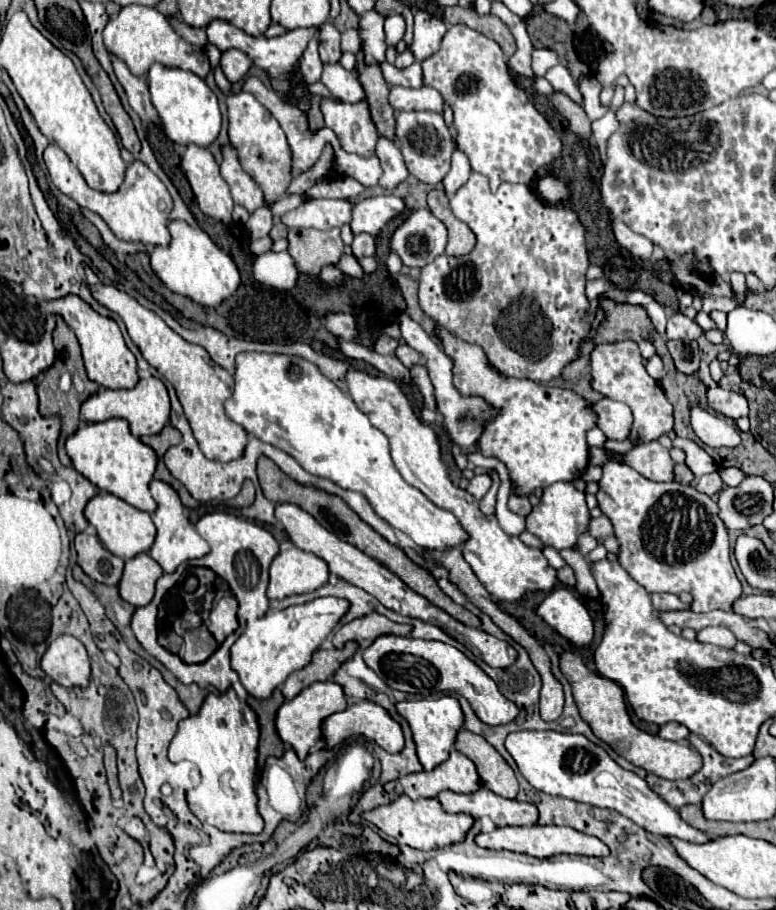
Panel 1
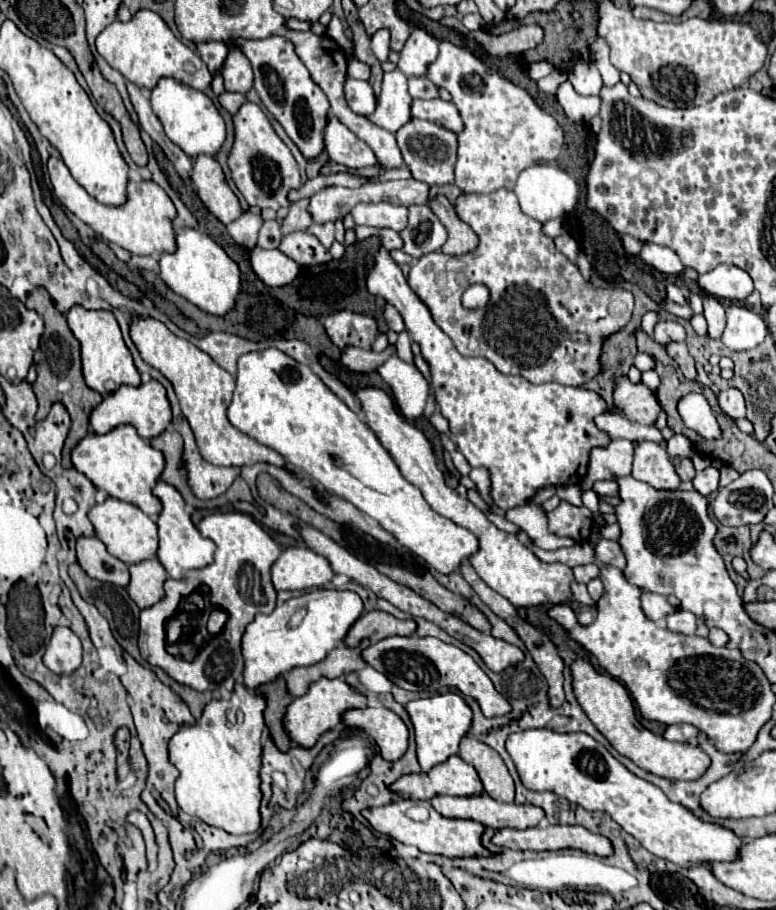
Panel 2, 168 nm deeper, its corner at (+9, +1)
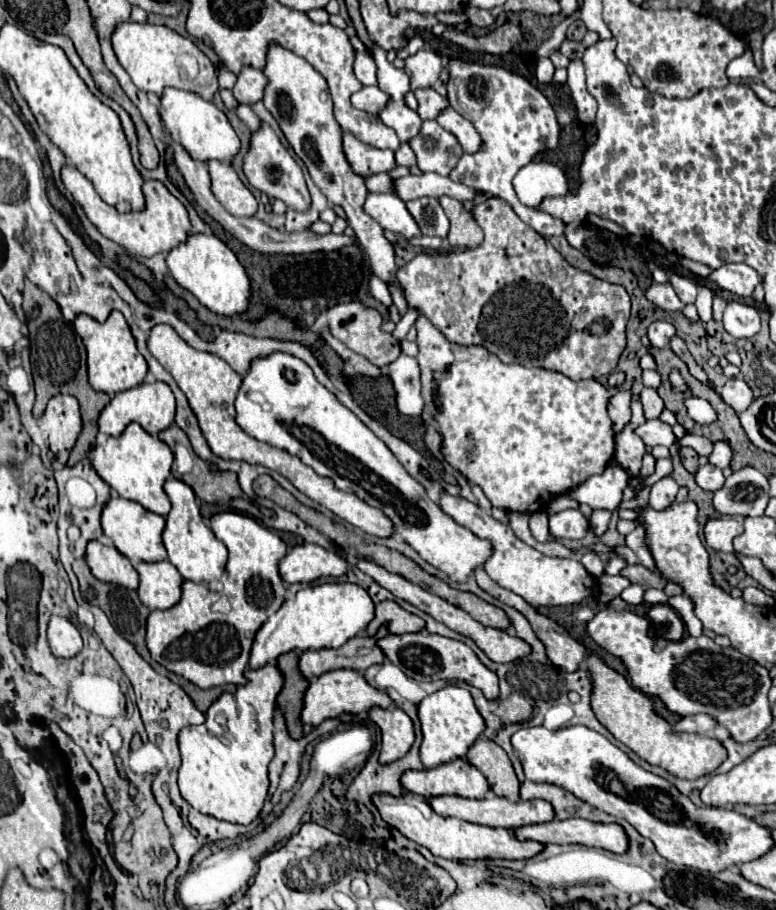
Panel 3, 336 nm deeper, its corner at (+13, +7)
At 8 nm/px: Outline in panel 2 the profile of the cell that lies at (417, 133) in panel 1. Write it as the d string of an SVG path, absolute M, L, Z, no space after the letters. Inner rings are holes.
M412 119L396 133L398 147L402 151L402 157L412 171L414 179L424 181L428 185L444 185L454 183L454 163L456 163L456 151L458 151L458 139L456 133L424 119Z

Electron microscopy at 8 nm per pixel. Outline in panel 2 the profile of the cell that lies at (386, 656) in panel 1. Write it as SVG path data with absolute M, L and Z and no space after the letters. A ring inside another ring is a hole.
M388 637L364 649L362 657L370 667L382 671L394 685L402 689L436 693L440 687L456 687L462 691L462 695L474 697L486 717L506 715L510 711L510 703L494 689L490 677L480 669L480 665L462 649L436 637Z

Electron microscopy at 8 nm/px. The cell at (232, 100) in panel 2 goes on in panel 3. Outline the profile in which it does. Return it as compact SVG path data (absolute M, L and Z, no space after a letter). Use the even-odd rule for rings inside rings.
M238 103L236 105L236 109L234 109L234 113L248 125L248 129L250 131L256 131L258 127L260 127L260 119L256 117L256 113L252 111L252 107L250 105L244 105L244 103Z

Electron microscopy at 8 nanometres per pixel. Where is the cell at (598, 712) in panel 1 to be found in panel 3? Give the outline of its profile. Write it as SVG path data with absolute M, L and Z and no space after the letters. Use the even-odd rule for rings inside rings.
M588 655L586 665L592 679L592 711L596 713L596 719L614 735L614 739L632 749L640 759L662 767L680 779L698 779L708 775L726 759L726 749L716 739L694 733L676 733L668 721L652 711L650 699L634 689L620 673L606 667L602 659Z

